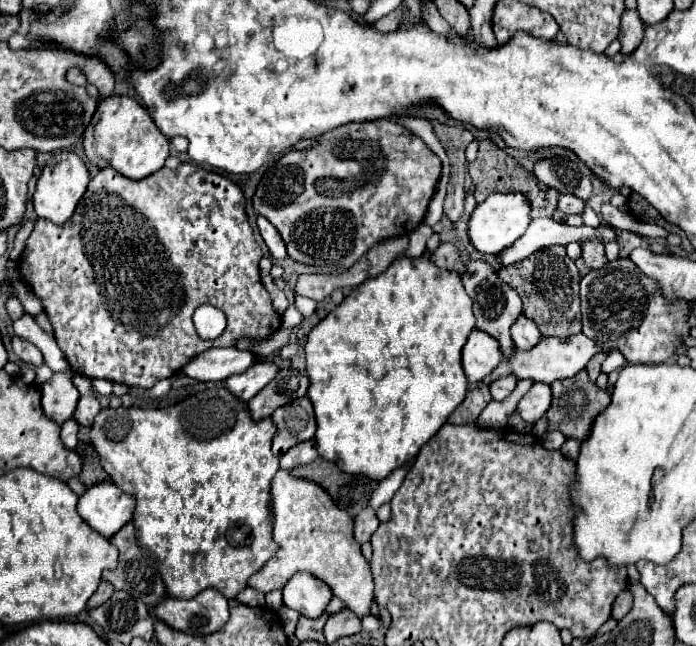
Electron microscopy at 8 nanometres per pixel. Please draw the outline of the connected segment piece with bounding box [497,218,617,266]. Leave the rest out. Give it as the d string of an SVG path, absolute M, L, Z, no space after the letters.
M539 218L533 220L527 228L527 232L511 246L507 246L505 250L501 250L497 254L497 262L501 266L511 266L517 264L521 260L525 260L527 256L531 256L533 252L553 246L553 244L569 244L569 242L583 242L587 238L595 238L601 236L603 242L609 240L617 240L617 234L613 232L613 228L589 228L589 226L581 226L581 228L573 228L567 224L559 224L551 218Z

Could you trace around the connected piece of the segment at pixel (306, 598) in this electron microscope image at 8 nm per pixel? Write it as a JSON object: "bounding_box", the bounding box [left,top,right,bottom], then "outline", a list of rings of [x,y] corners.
{"bounding_box":[283,572,331,618],"outline":[[[307,572],[293,574],[283,588],[283,602],[307,618],[319,618],[331,598],[329,586]]]}

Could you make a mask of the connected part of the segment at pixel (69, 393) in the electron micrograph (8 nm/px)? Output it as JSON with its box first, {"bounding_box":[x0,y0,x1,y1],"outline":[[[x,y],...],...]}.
{"bounding_box":[41,372,79,424],"outline":[[[55,372],[43,386],[41,386],[41,406],[47,418],[57,424],[73,418],[77,408],[79,390],[73,384],[73,372]]]}

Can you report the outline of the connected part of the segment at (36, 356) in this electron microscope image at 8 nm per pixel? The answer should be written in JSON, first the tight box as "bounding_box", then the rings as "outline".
{"bounding_box":[13,336,43,366],"outline":[[[19,336],[13,338],[13,350],[27,364],[33,364],[33,366],[41,366],[43,364],[43,356],[41,356],[39,348],[35,344],[19,338]]]}

